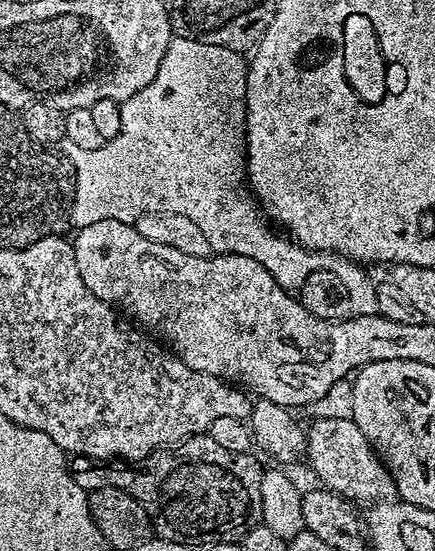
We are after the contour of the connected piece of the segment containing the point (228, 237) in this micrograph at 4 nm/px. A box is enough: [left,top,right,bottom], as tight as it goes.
[63,39,360,290]

